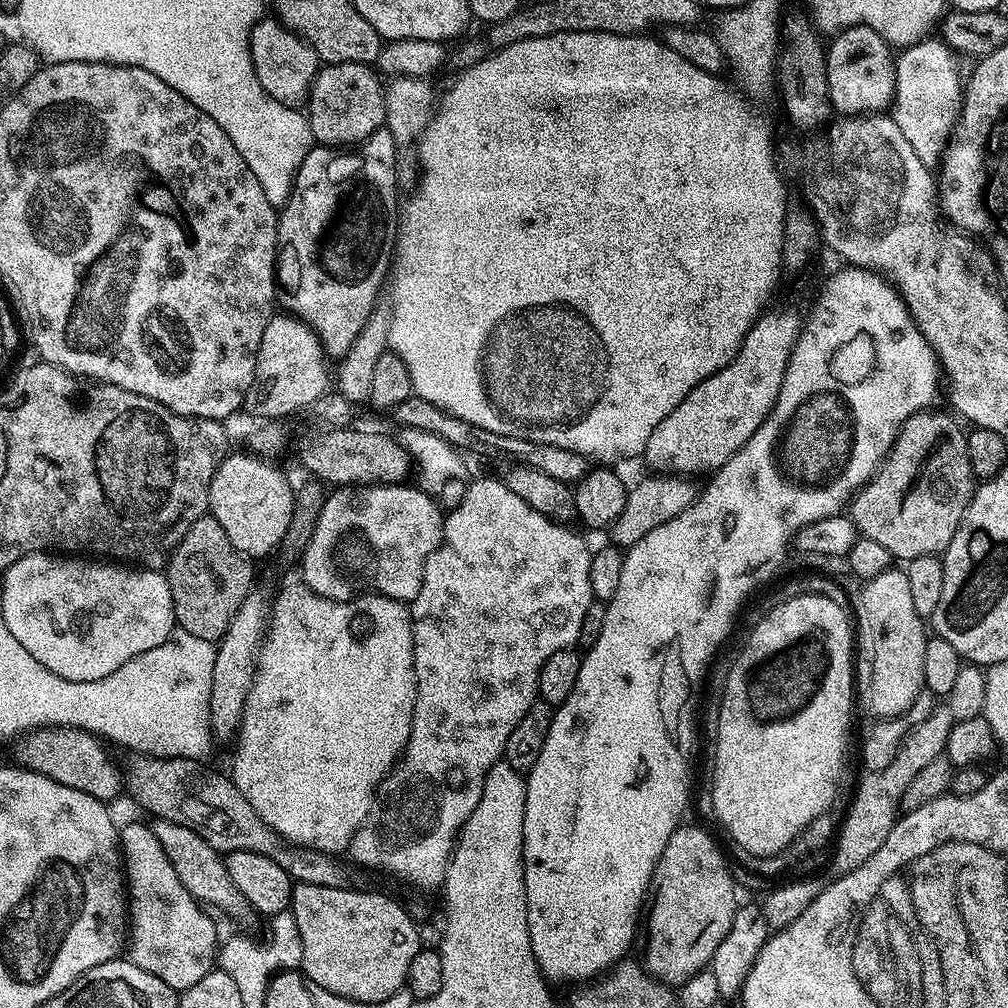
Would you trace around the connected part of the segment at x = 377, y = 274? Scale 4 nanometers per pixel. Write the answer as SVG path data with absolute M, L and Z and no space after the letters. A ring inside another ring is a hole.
M387 127L379 128L379 130L363 141L355 150L337 150L332 146L314 146L306 154L306 158L302 162L302 166L296 171L296 181L292 187L292 193L288 199L288 203L284 205L278 216L278 259L276 262L276 278L279 287L288 297L285 298L284 304L289 313L299 316L307 321L309 325L316 331L324 345L325 353L332 358L343 358L350 350L350 346L354 346L354 338L358 338L358 334L362 334L362 326L366 326L366 322L370 318L370 314L378 306L376 295L380 292L380 287L390 276L390 269L394 264L394 249L397 247L398 241L398 210L396 214L396 148L398 141L393 138L392 131Z

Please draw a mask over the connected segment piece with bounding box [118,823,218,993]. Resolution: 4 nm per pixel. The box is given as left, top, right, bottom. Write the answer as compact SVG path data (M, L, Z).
M128 824L119 829L122 867L126 873L126 912L130 917L130 959L142 970L162 978L166 986L185 992L194 982L206 978L218 960L214 924L204 913L201 901L194 899L178 882L170 858L162 850L151 827Z

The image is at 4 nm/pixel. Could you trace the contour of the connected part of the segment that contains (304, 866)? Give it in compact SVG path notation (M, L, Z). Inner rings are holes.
M137 755L137 760L132 764L132 773L126 776L126 792L129 792L146 811L149 817L166 822L174 822L178 826L186 826L194 830L216 852L227 854L237 850L250 850L254 854L262 854L270 858L270 862L278 862L282 870L293 882L309 884L310 886L330 886L331 888L355 888L359 889L364 880L361 865L345 858L340 854L305 848L303 844L294 844L286 839L278 830L271 828L264 819L246 802L246 798L236 789L235 783L230 782L229 777L222 773L207 768L206 763L190 757L165 757L157 759L152 755Z

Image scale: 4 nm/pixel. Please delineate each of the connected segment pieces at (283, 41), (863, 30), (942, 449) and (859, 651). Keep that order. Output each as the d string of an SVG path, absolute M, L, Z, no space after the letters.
M262 18L253 26L248 39L250 58L254 62L254 74L258 82L262 82L262 90L274 98L274 102L282 102L287 108L303 109L312 92L312 83L322 67L322 61L316 52L295 32L280 23L279 19Z
M856 24L831 37L828 53L828 99L840 116L880 114L896 94L896 62L893 49L874 29Z
M932 411L915 412L906 418L876 475L850 501L850 515L857 533L886 546L893 558L901 562L943 554L972 501L974 477L970 470L970 454L966 454L965 429L960 429L951 415Z
M893 566L887 568L882 574L878 574L872 580L865 580L861 583L859 592L854 596L854 608L856 604L856 616L854 612L854 692L858 697L858 704L865 708L872 715L872 718L887 718L897 716L906 710L910 710L910 702L918 698L918 694L924 689L924 679L922 678L922 657L926 654L926 642L930 639L929 633L924 633L924 624L926 628L925 617L914 610L914 601L910 594L910 578L907 571L898 570L899 567Z

